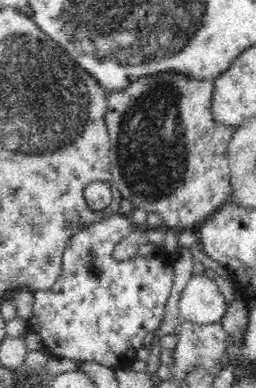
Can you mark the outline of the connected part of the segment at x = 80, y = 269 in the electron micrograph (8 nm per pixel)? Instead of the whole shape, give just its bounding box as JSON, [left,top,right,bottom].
[29,213,179,369]

